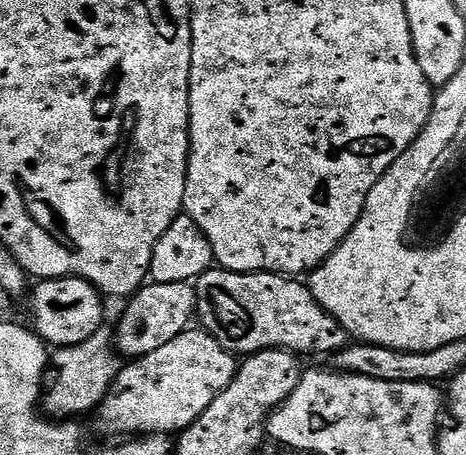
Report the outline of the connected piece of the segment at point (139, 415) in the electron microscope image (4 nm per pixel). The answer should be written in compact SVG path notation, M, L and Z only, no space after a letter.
M202 329L183 331L168 344L127 364L120 370L119 376L115 378L97 408L99 427L105 434L115 435L111 437L170 436L183 431L193 425L193 421L197 421L197 417L201 417L201 413L205 413L209 405L213 405L217 393L221 393L231 384L237 370L236 356L225 350L219 340L208 331Z

